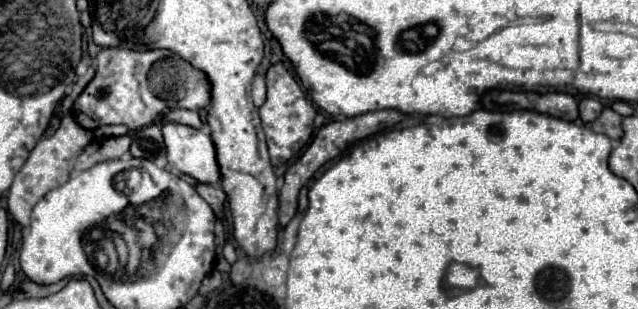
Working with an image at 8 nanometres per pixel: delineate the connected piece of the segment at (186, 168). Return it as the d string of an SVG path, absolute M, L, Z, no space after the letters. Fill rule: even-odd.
M166 122L162 134L172 170L188 174L200 184L218 184L222 180L216 148L206 130Z

